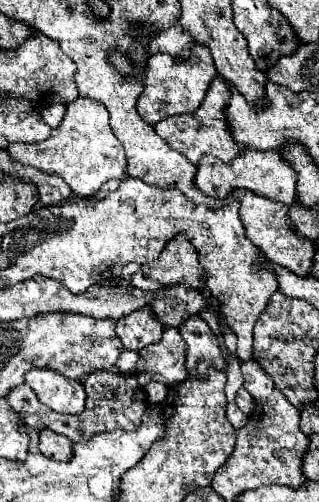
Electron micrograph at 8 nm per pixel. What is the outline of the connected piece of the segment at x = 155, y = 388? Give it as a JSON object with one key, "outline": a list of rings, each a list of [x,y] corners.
{"outline":[[[150,382],[146,386],[146,396],[148,396],[148,402],[162,402],[166,398],[166,386],[160,382]]]}

